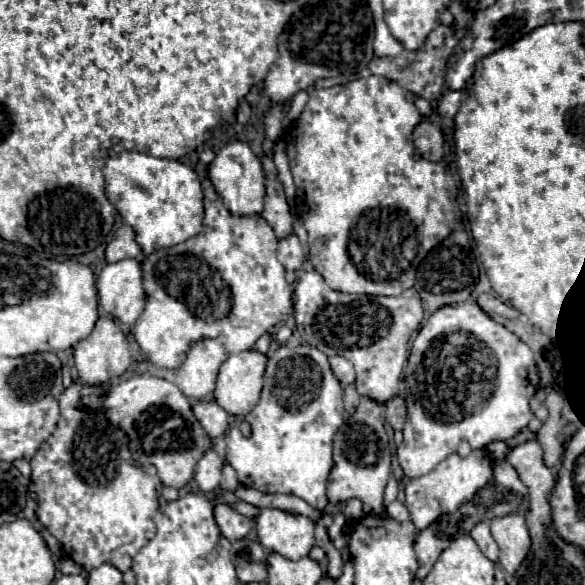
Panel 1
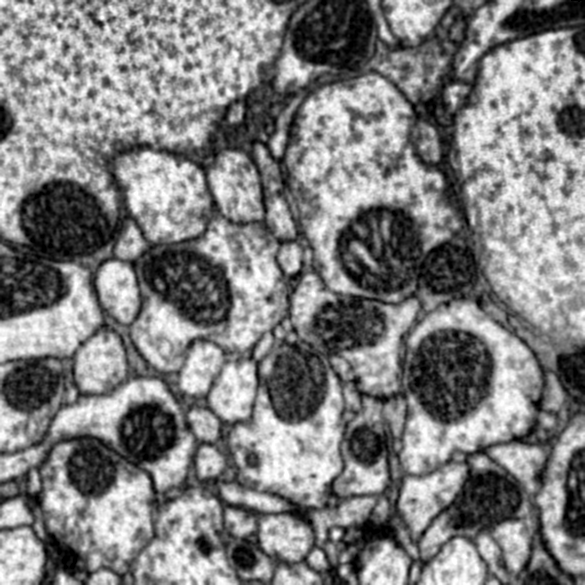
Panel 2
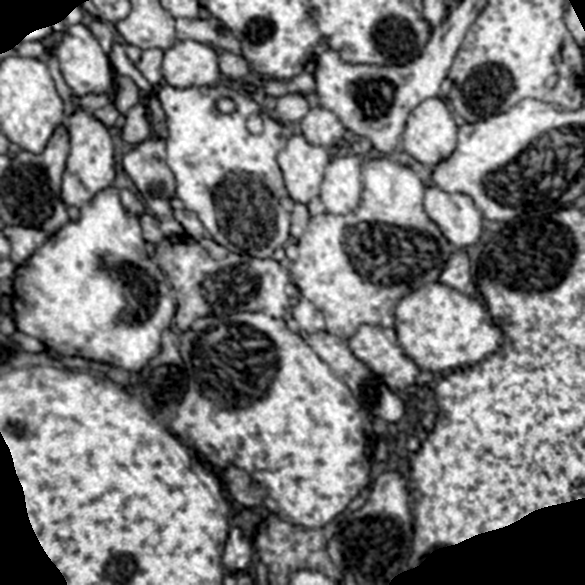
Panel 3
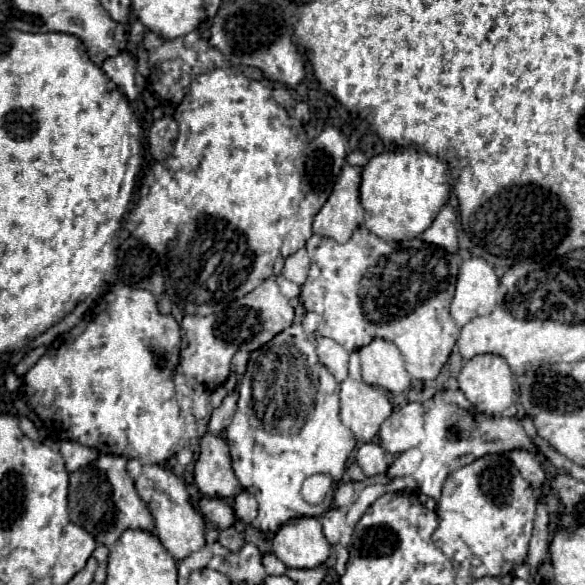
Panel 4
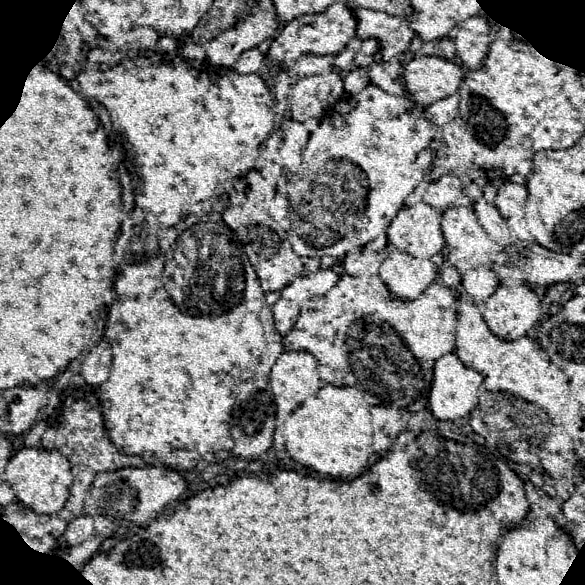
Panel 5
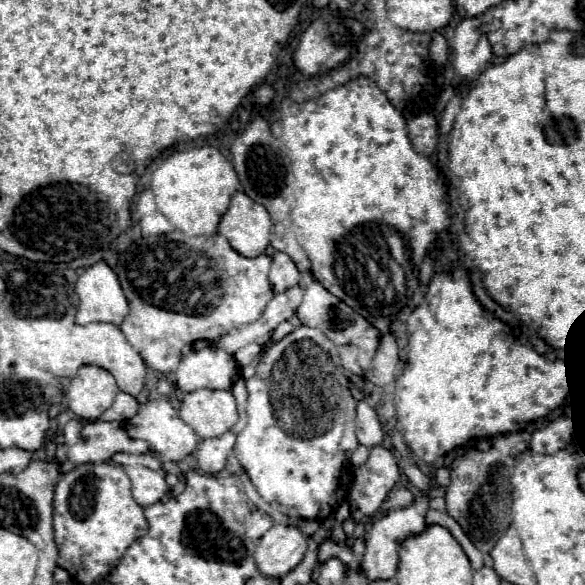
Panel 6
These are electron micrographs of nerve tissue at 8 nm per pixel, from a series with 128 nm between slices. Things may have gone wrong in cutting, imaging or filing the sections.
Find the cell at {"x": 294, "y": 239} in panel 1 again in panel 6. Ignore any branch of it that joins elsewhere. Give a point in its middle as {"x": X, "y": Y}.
{"x": 285, "y": 275}

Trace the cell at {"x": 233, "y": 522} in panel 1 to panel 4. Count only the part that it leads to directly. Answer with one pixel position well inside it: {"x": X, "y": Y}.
{"x": 332, "y": 522}

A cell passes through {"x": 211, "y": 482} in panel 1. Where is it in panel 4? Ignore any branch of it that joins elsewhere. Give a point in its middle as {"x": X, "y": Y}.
{"x": 369, "y": 456}

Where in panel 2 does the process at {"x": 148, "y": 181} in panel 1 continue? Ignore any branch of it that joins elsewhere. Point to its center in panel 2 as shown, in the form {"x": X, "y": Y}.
{"x": 169, "y": 195}

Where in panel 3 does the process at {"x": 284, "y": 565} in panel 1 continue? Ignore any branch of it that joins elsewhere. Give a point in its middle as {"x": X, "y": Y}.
{"x": 148, "y": 25}

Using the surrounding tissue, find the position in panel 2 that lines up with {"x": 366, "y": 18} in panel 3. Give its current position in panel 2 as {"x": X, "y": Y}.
{"x": 105, "y": 506}

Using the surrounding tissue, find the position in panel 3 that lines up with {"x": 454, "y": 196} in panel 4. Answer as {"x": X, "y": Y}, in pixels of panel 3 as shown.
{"x": 481, "y": 307}

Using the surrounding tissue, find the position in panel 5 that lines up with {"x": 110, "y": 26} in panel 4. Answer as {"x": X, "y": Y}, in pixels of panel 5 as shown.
{"x": 1, "y": 430}

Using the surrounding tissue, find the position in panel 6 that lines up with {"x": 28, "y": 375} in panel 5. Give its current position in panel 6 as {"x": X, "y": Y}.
{"x": 478, "y": 87}

